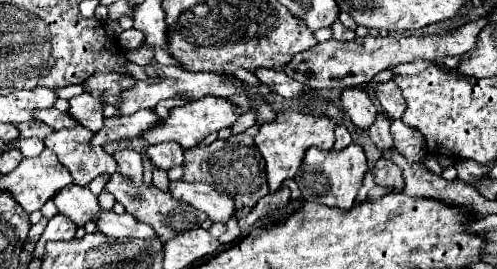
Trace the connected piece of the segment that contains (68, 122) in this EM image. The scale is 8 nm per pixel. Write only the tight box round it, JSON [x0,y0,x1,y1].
[34,107,78,131]

